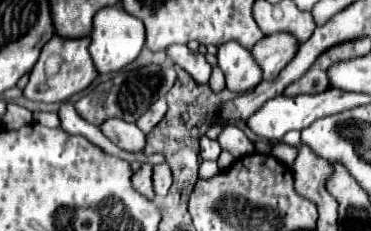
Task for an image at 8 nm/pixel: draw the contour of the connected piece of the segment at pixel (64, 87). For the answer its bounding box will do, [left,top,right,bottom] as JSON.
[24,36,98,102]

